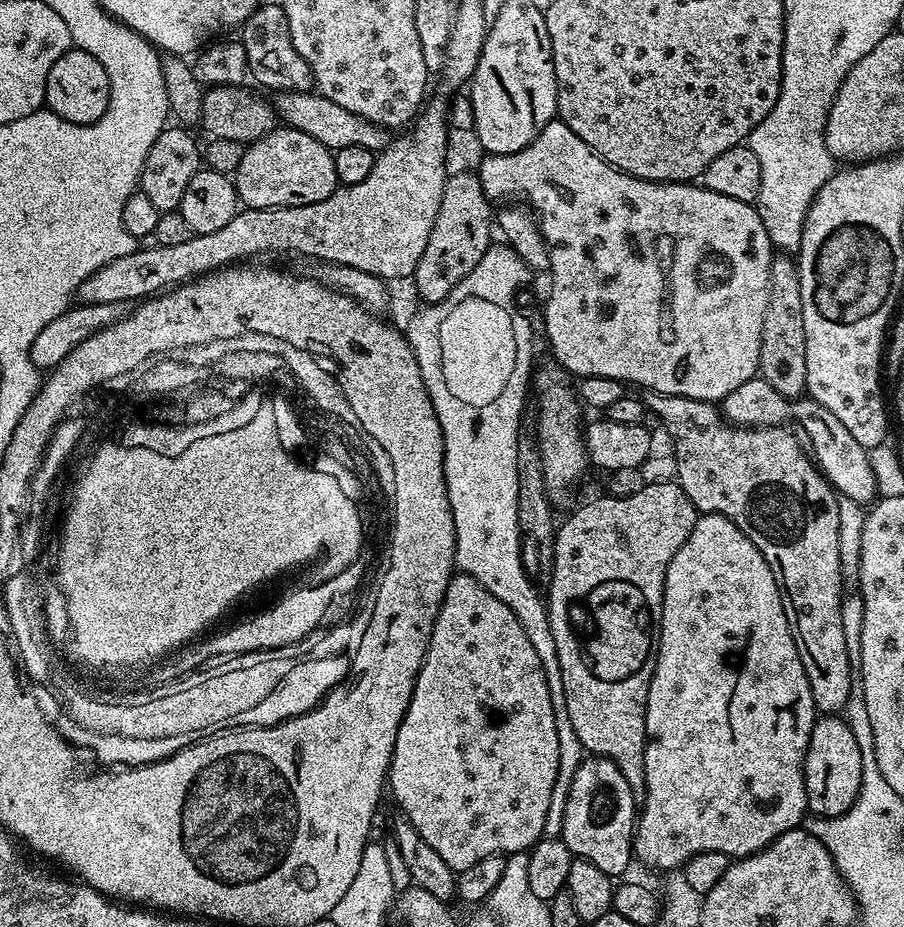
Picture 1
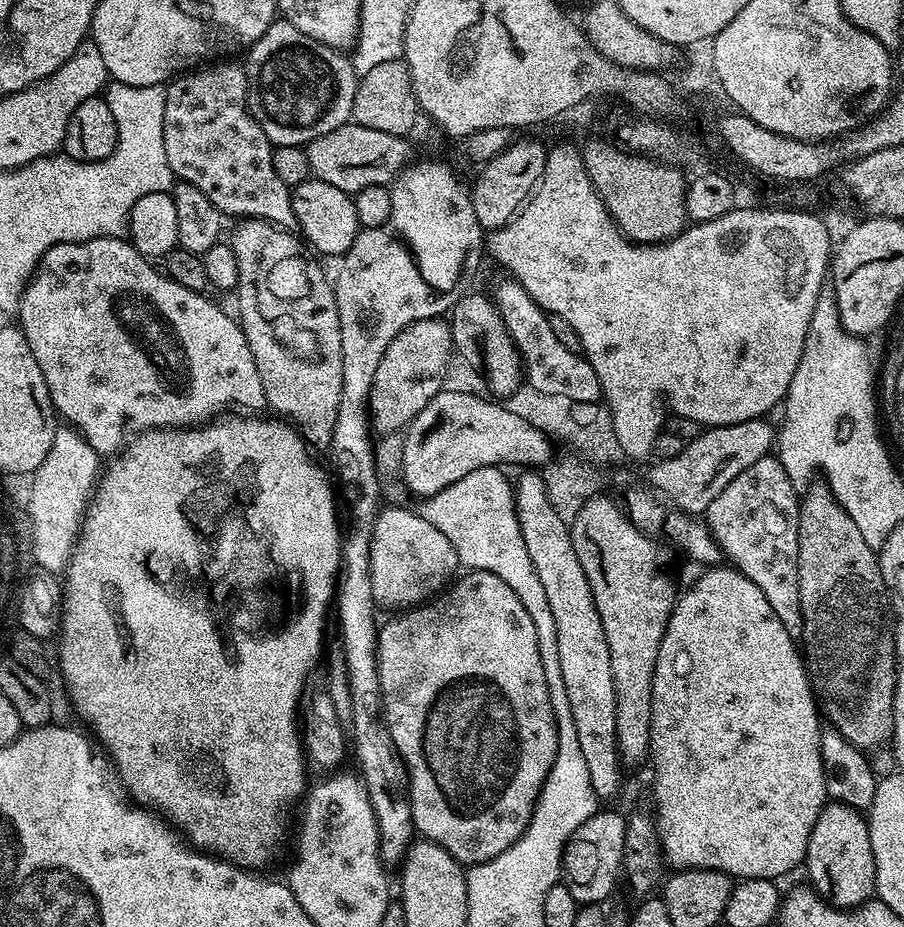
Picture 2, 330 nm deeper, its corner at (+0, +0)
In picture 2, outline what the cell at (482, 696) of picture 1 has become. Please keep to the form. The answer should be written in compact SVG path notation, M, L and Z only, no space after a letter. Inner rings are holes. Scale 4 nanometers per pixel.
M468 570L463 574L465 576L462 577L460 581L457 579L451 587L441 591L435 598L428 600L419 607L412 607L407 611L401 611L399 614L393 615L391 617L393 620L388 620L385 624L383 621L376 641L376 657L380 663L380 696L384 700L384 722L388 725L388 733L392 739L392 745L396 747L396 751L399 752L410 773L412 820L416 823L416 831L421 837L433 840L436 844L446 849L462 866L471 866L490 862L490 858L498 858L498 854L502 854L502 850L514 846L514 842L518 842L518 838L526 830L526 826L532 817L532 811L536 809L536 800L539 799L542 786L550 774L550 766L554 766L554 758L558 750L558 730L556 729L556 715L550 702L550 690L546 686L546 674L542 670L542 654L538 654L538 634L534 626L534 618L530 618L530 614L526 614L526 606L522 606L518 594L514 594L514 590L510 590L510 586L506 586L506 582L502 582L502 578L498 578L498 574L494 574L493 572L478 572L475 570Z

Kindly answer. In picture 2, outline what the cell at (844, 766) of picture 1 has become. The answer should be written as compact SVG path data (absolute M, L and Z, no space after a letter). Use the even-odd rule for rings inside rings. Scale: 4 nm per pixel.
M825 803L810 834L807 868L808 876L812 879L811 887L827 904L832 904L835 908L851 910L873 899L876 890L876 871L867 819L857 809L845 804Z

